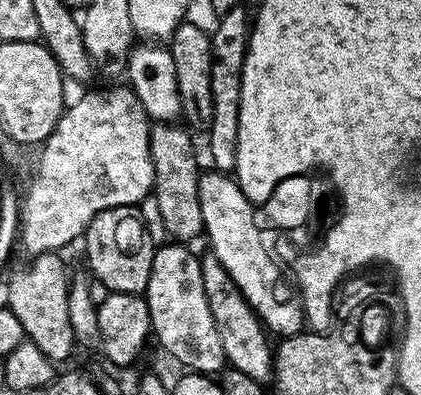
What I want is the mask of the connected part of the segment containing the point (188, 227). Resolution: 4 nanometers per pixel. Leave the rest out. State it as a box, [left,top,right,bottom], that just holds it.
[150,122,204,242]

